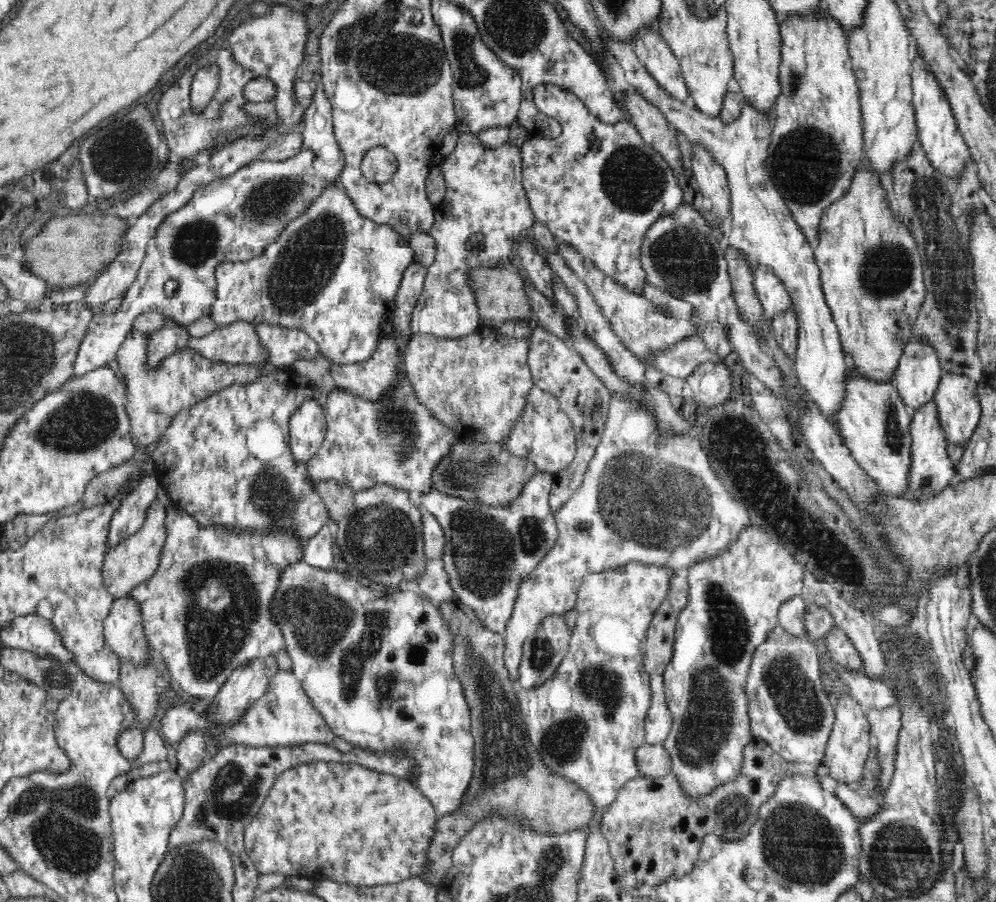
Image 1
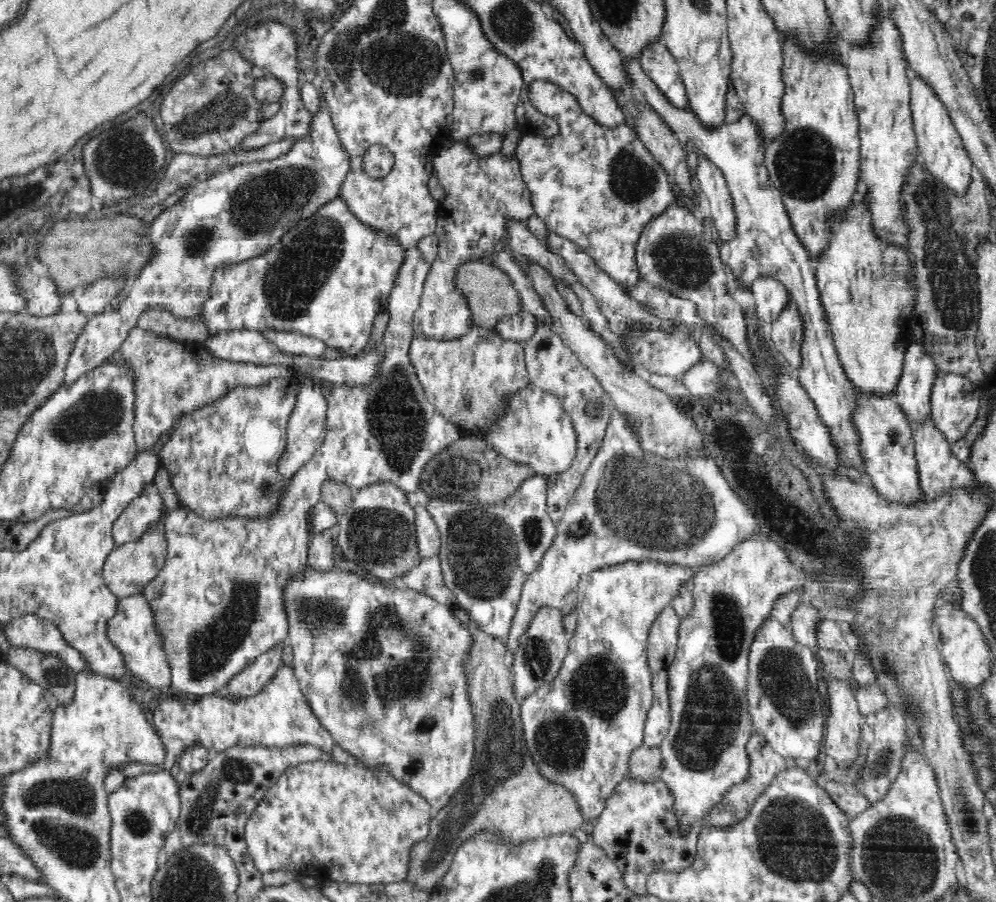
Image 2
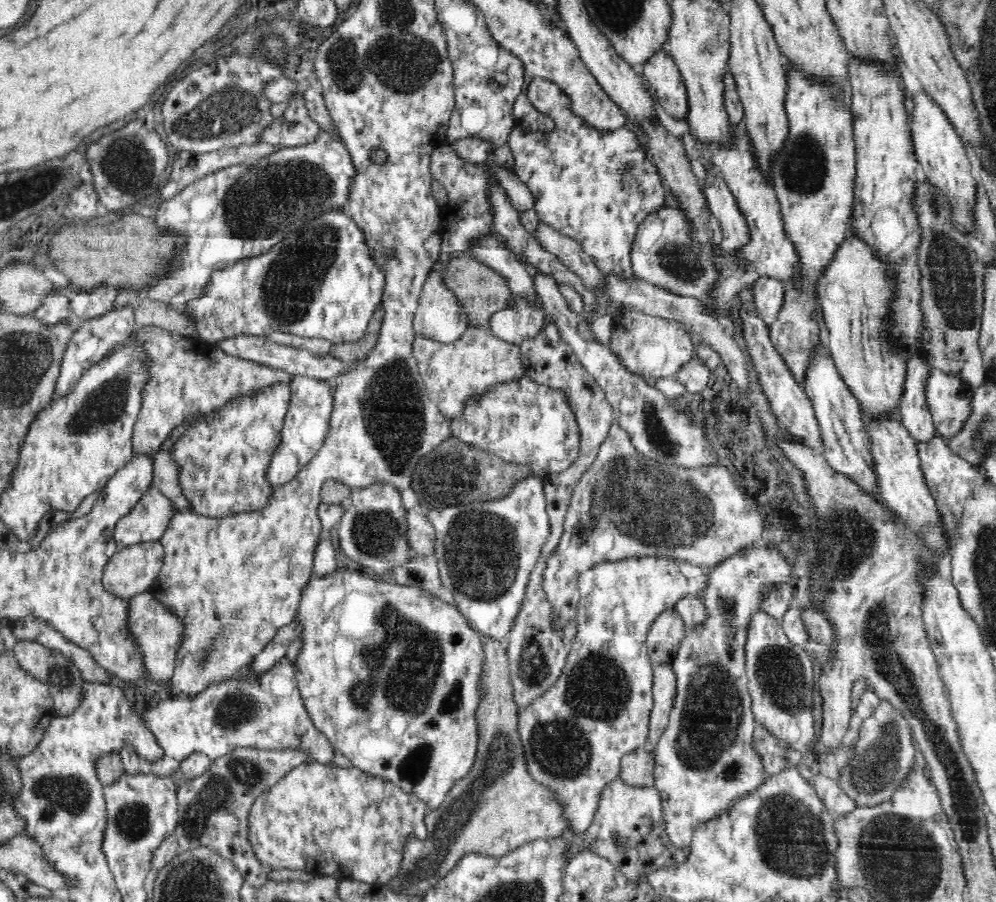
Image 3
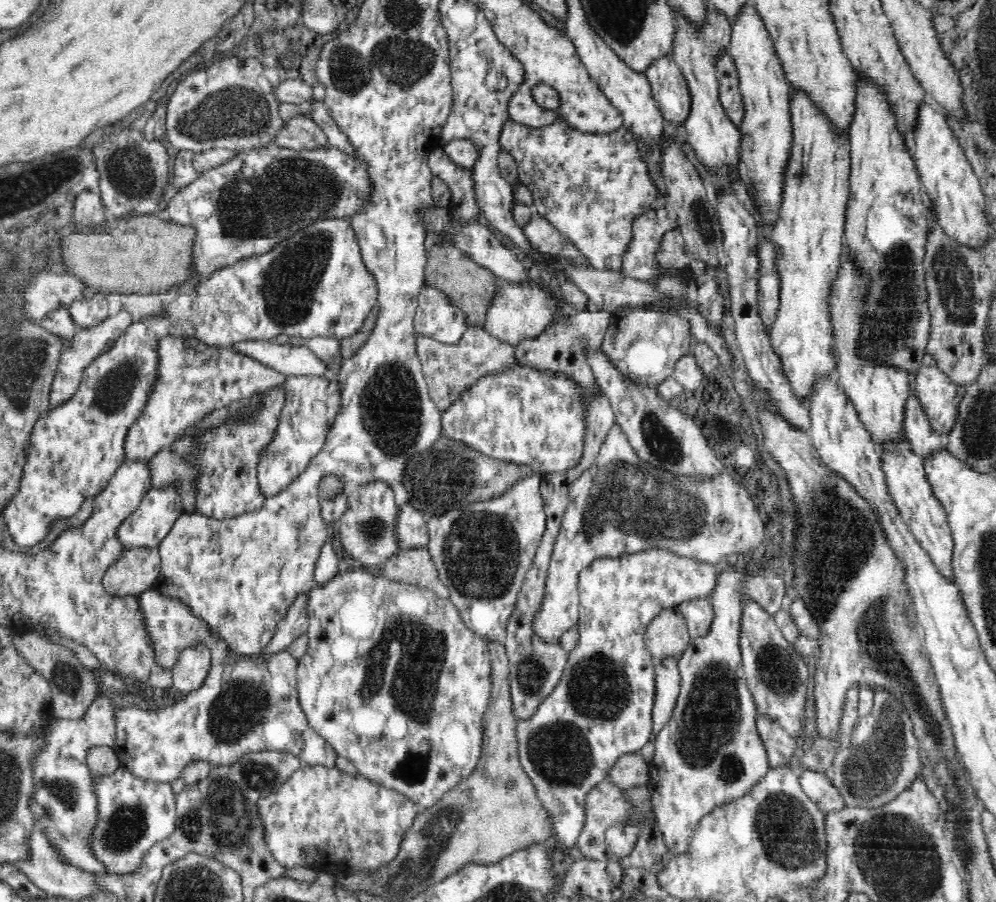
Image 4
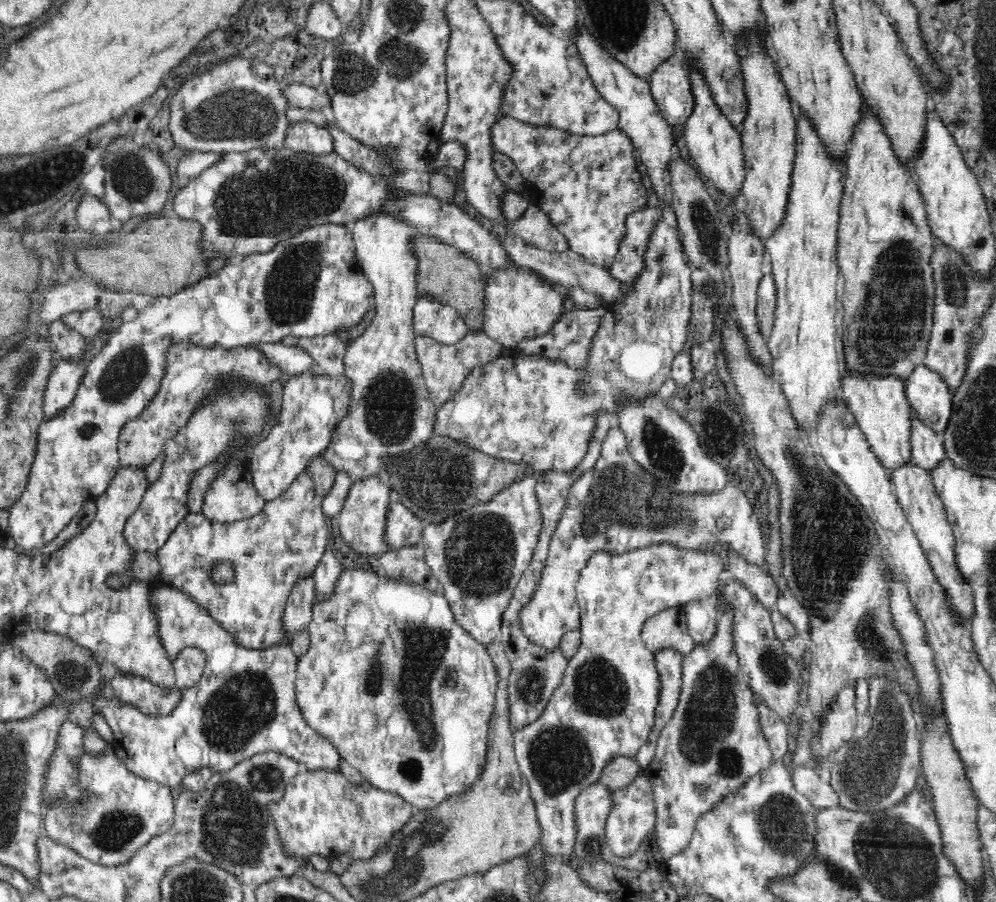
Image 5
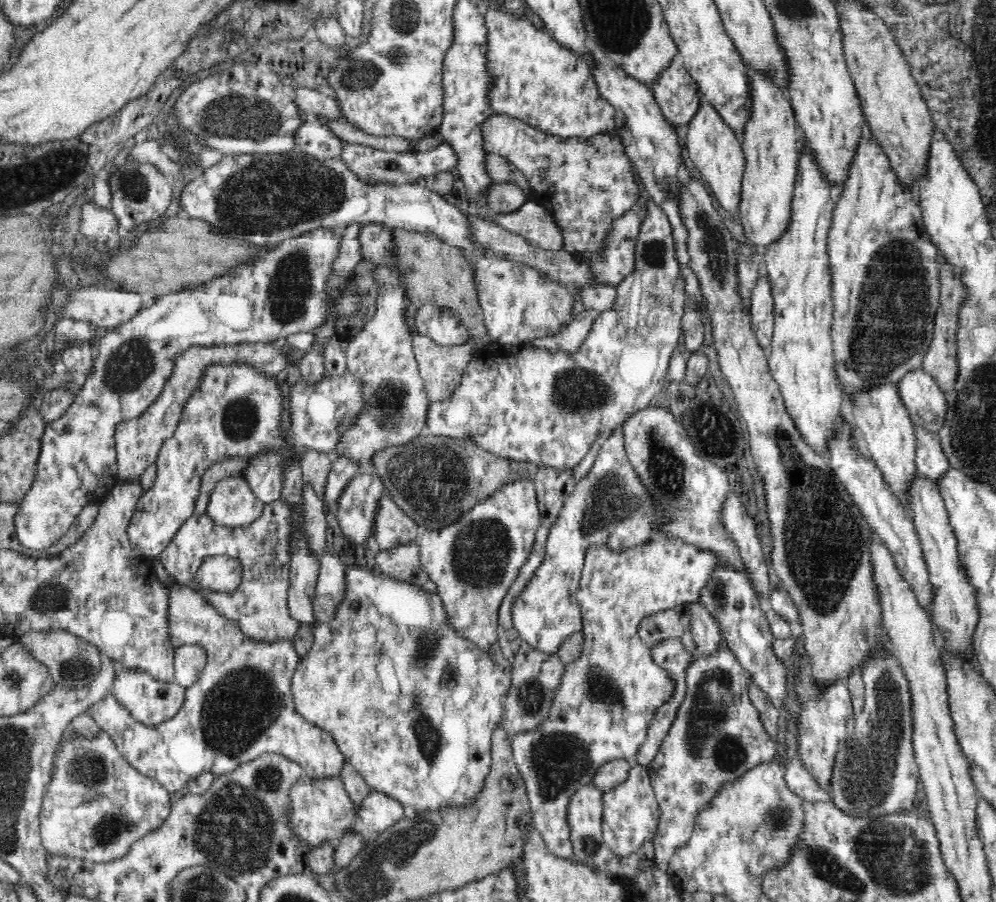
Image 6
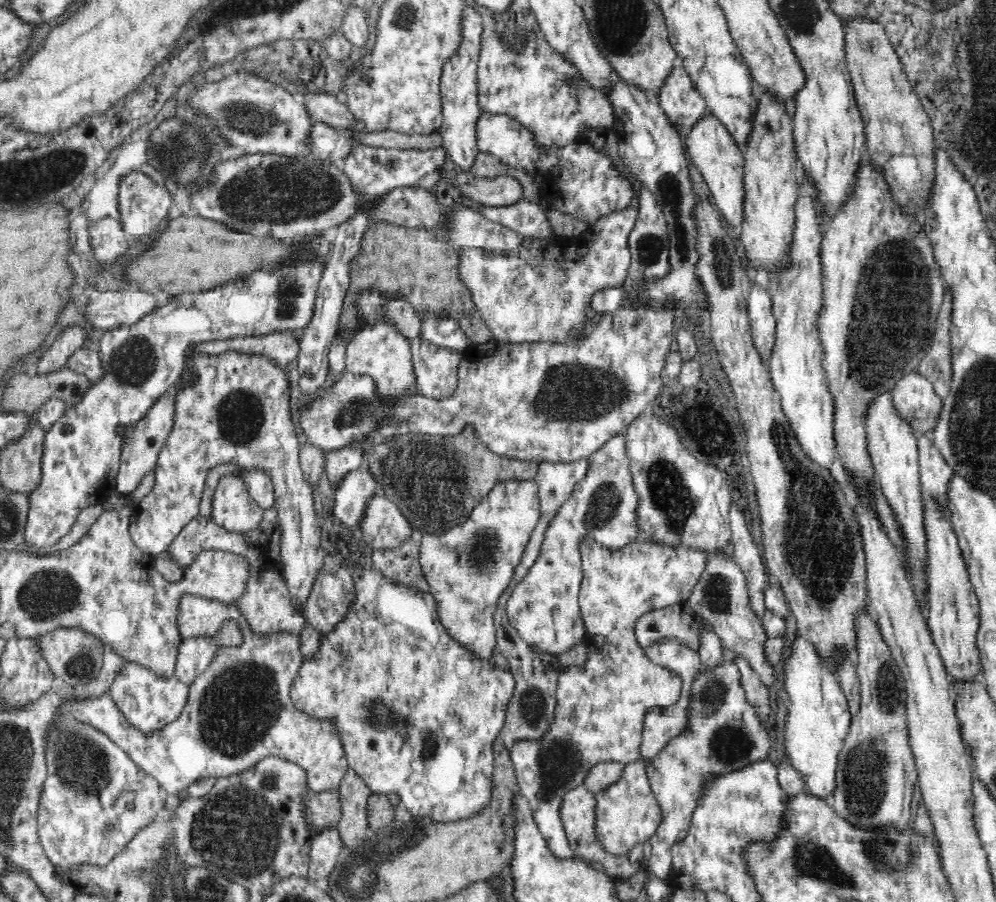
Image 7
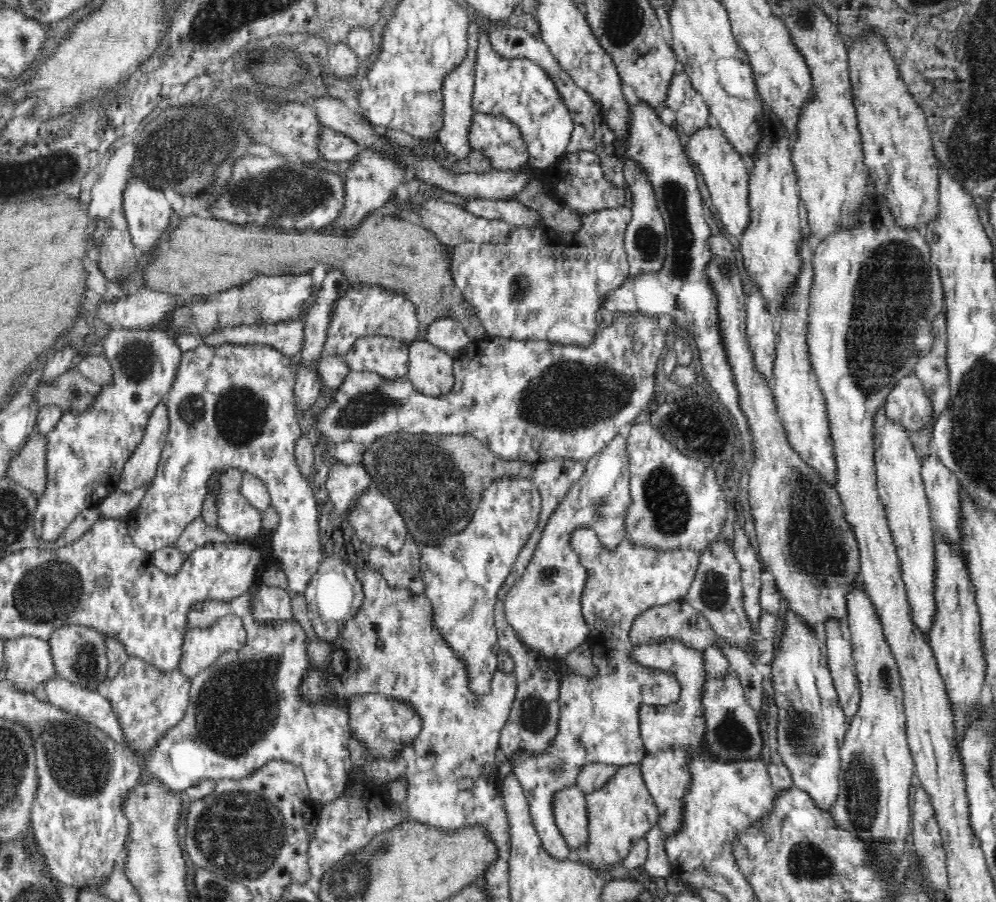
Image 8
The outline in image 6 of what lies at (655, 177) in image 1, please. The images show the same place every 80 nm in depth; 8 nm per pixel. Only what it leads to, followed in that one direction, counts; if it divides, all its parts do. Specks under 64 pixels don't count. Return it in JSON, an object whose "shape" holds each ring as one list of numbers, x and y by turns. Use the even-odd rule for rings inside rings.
{"shape":[[498,114,484,122,482,131,486,151,506,157,523,172,532,191,527,200,550,210,563,236,562,248,580,255,595,254,593,258,608,252,606,242,614,222,634,208,643,189,617,132,564,139,520,119]]}

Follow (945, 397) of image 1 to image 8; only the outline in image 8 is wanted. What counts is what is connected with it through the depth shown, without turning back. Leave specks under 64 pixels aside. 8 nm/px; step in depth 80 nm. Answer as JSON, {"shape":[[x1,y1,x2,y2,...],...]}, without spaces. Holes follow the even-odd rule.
{"shape":[[912,373,901,378,889,392,885,399,886,415,900,422,910,434,932,429,935,423,934,403,930,398,922,379]]}

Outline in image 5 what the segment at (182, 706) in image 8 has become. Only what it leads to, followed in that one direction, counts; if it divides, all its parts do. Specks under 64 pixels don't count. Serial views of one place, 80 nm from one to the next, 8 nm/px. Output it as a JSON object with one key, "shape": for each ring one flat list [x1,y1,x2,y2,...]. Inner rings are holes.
{"shape":[[118,672,110,684,120,702,136,706,142,713,149,715,167,715,180,702,177,688,157,687,131,673]]}

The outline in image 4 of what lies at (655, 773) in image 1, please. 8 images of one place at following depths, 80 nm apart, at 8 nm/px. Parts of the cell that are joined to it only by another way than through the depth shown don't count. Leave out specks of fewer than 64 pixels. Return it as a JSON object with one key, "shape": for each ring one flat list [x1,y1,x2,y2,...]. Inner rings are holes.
{"shape":[[640,752,623,754,611,771,610,781,626,790,646,787,651,778,649,764]]}

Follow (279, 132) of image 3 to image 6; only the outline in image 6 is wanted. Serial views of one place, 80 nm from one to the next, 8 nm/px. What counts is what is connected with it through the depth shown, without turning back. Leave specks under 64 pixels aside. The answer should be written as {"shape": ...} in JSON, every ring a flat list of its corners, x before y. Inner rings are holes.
{"shape":[[318,120,300,124,294,141,295,150,319,159,338,158,342,150,342,139]]}

